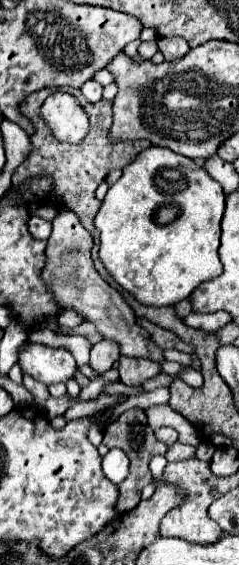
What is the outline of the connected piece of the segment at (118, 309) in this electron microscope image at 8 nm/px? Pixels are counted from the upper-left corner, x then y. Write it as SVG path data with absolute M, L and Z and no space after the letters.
M58 211L52 221L52 235L46 245L46 265L42 269L42 281L52 289L54 301L60 303L62 311L76 311L84 321L94 323L106 339L118 341L122 355L146 357L162 363L162 351L152 343L148 331L138 327L136 315L122 295L100 277L92 263L90 251L92 235L82 227L78 215L72 211Z

